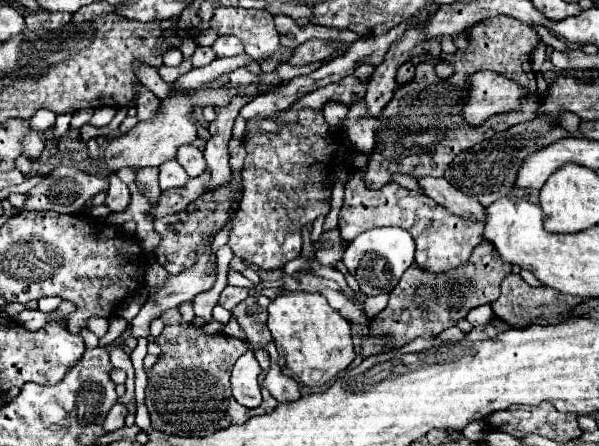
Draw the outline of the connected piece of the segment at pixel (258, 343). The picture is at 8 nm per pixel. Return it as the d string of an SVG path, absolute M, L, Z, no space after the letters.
M250 295L232 309L232 315L236 317L238 325L246 333L246 341L248 337L258 337L254 339L254 343L246 343L248 349L252 351L264 349L268 343L272 343L270 331L266 329L268 303L270 303L270 298L264 295Z

